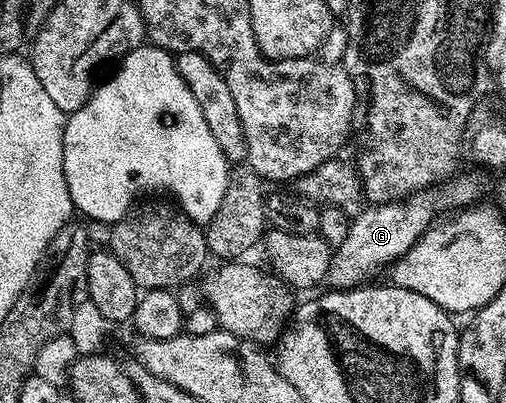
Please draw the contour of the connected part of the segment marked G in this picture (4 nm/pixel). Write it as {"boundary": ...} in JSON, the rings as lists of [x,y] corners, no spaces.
{"boundary":[[[459,172],[448,182],[446,187],[431,187],[420,193],[413,193],[404,201],[393,201],[383,205],[370,205],[363,208],[350,222],[350,230],[344,243],[334,249],[334,258],[328,267],[326,281],[331,290],[356,289],[365,286],[382,268],[393,266],[423,237],[435,224],[442,205],[451,201],[457,207],[470,207],[479,200],[482,193],[482,181],[474,173]]]}

